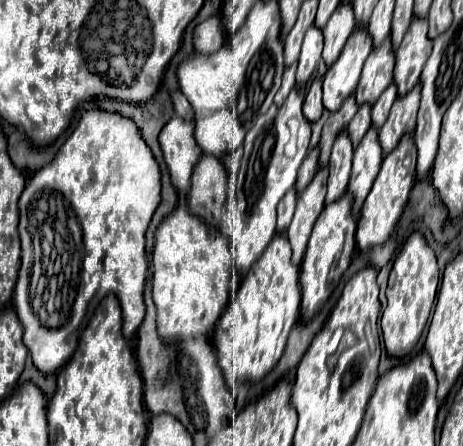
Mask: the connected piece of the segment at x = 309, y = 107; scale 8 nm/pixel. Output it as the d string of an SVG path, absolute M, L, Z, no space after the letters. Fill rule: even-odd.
M314 79L308 93L306 93L306 99L304 99L304 117L308 121L318 121L324 113L324 105L322 105L322 79Z

